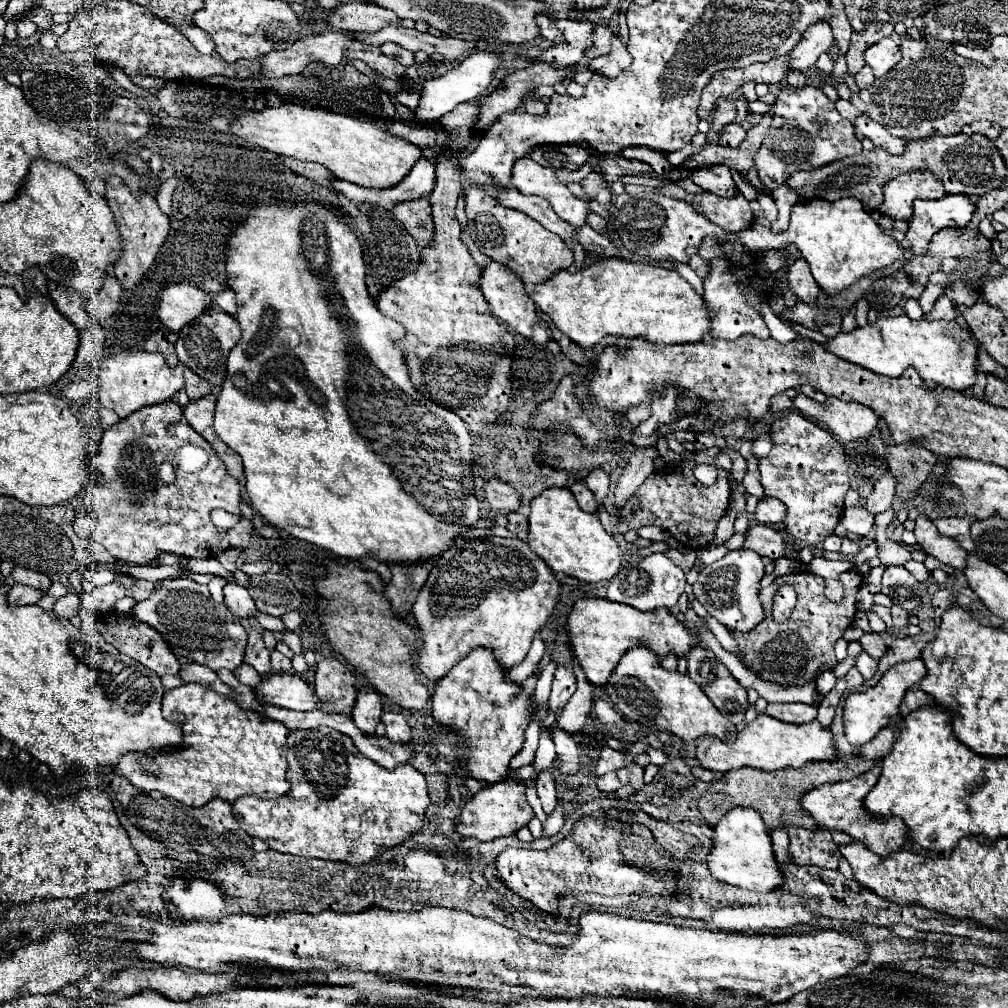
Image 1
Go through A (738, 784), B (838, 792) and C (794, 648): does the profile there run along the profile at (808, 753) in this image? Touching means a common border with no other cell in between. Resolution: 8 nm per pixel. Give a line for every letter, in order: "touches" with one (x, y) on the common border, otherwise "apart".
A: touches (777, 770)
B: apart
C: apart

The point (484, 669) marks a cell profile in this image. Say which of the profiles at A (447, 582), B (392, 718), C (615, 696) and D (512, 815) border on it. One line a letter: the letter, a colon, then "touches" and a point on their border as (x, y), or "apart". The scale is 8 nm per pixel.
A: touches (467, 655)
B: apart
C: apart
D: touches (495, 782)

